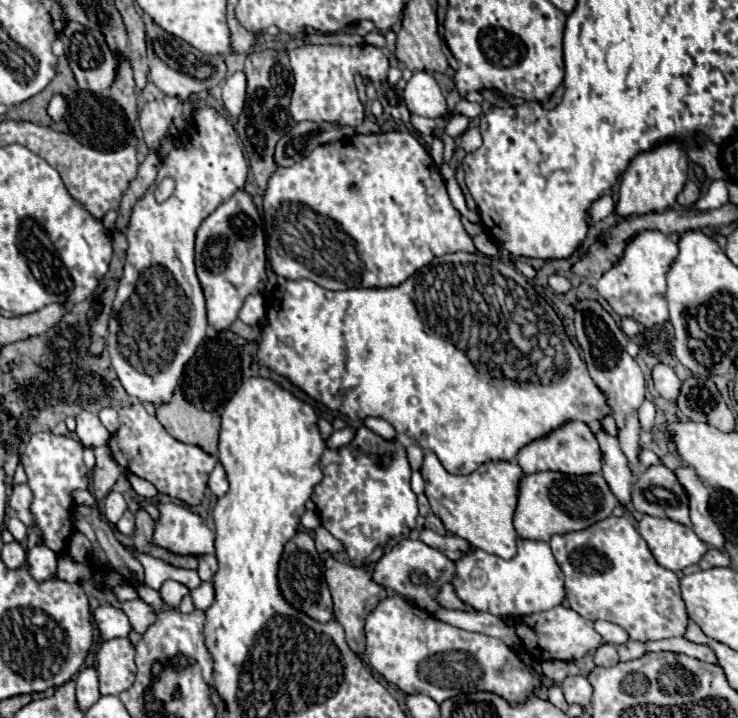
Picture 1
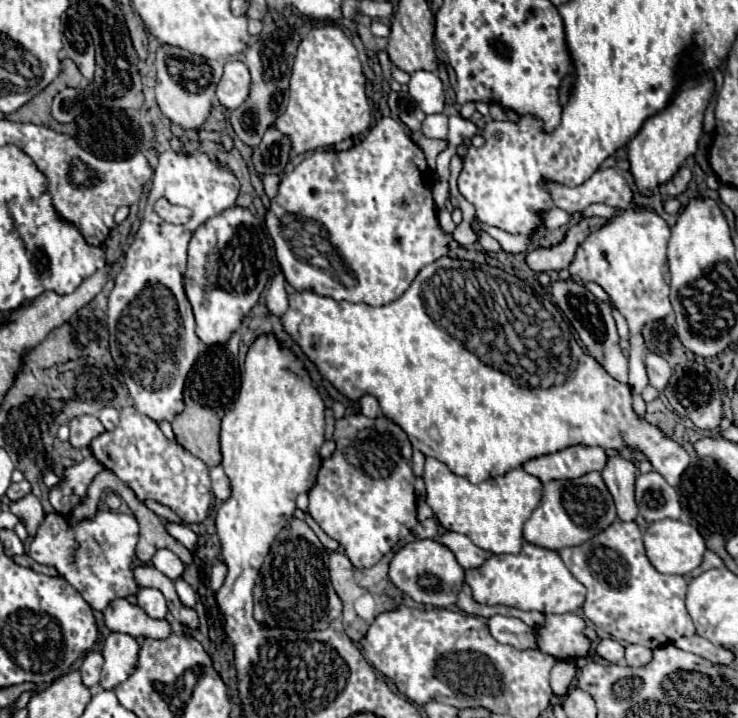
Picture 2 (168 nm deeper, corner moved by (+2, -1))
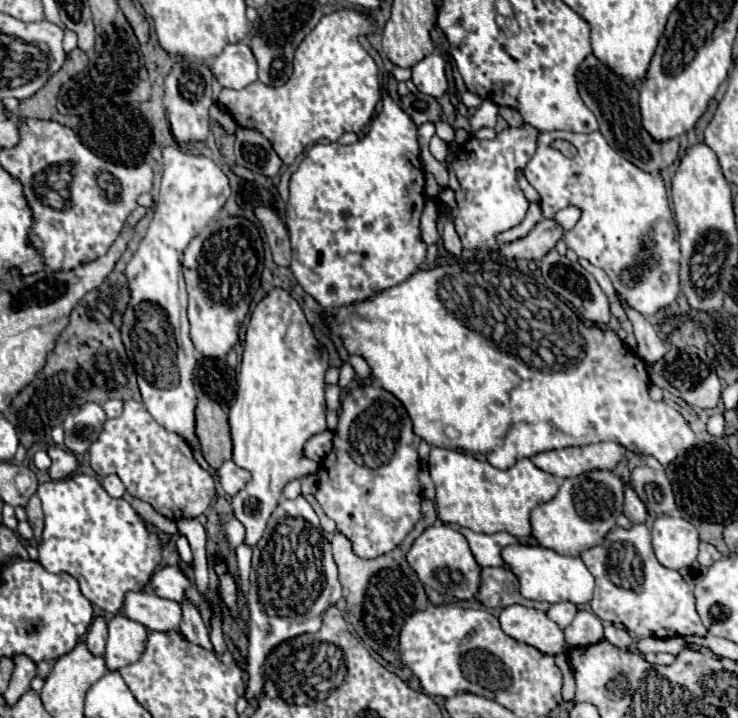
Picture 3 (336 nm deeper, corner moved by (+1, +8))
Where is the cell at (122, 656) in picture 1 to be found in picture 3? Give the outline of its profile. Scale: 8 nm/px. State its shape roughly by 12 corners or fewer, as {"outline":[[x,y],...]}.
{"outline":[[123,614],[109,622],[105,664],[119,670],[143,654],[147,628]]}

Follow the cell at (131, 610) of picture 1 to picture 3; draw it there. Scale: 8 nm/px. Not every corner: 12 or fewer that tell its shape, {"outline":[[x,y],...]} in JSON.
{"outline":[[181,566],[155,572],[149,586],[157,596],[183,600],[189,578]]}

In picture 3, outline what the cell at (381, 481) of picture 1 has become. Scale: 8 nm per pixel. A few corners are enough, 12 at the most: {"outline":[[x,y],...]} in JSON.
{"outline":[[377,384],[341,402],[315,498],[357,556],[421,518],[417,446]]}

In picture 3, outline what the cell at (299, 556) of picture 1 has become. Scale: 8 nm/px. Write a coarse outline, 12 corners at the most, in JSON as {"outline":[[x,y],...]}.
{"outline":[[281,500],[253,548],[245,700],[265,660],[341,598],[311,504]]}

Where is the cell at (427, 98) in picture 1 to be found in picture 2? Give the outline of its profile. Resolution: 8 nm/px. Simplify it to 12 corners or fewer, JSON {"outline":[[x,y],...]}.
{"outline":[[416,71],[410,95],[426,115],[442,113],[438,75]]}

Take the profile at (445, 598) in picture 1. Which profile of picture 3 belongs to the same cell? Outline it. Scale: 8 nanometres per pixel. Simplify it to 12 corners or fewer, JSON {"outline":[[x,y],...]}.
{"outline":[[483,568],[477,600],[489,608],[511,604],[547,612],[549,602],[523,598],[507,568]]}

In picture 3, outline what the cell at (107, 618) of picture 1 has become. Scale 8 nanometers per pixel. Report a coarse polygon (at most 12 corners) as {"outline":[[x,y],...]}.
{"outline":[[127,594],[123,614],[155,632],[179,630],[181,604]]}

